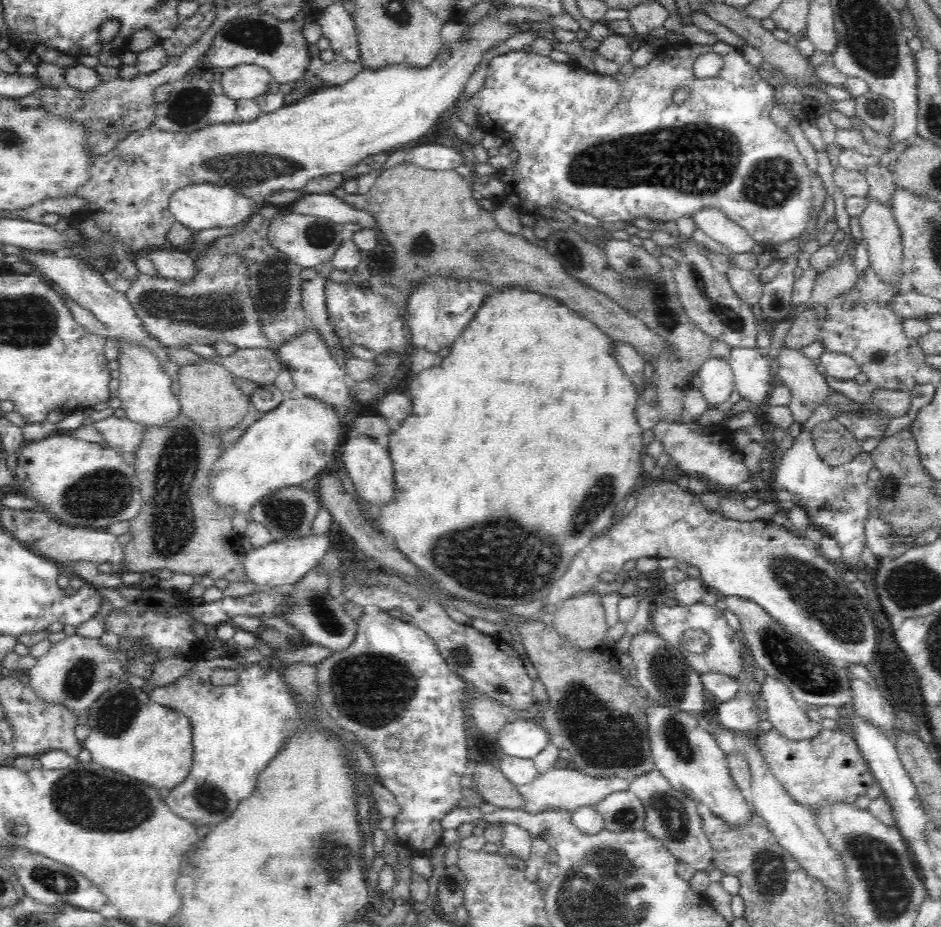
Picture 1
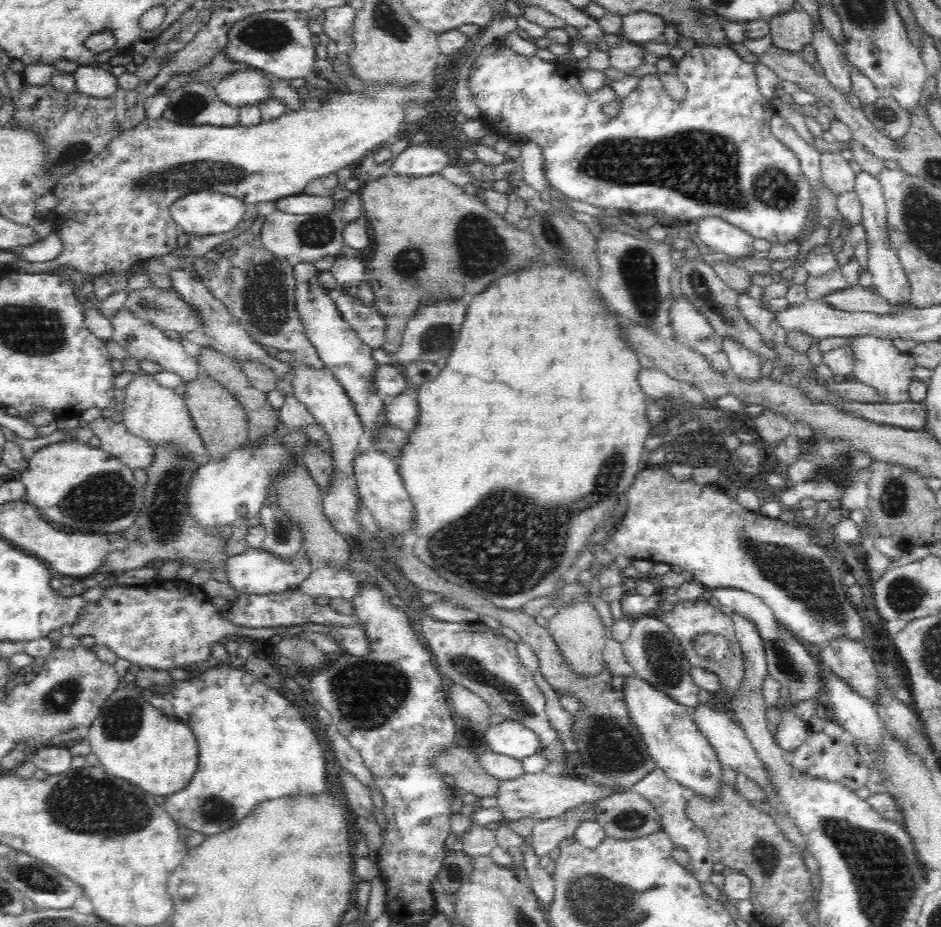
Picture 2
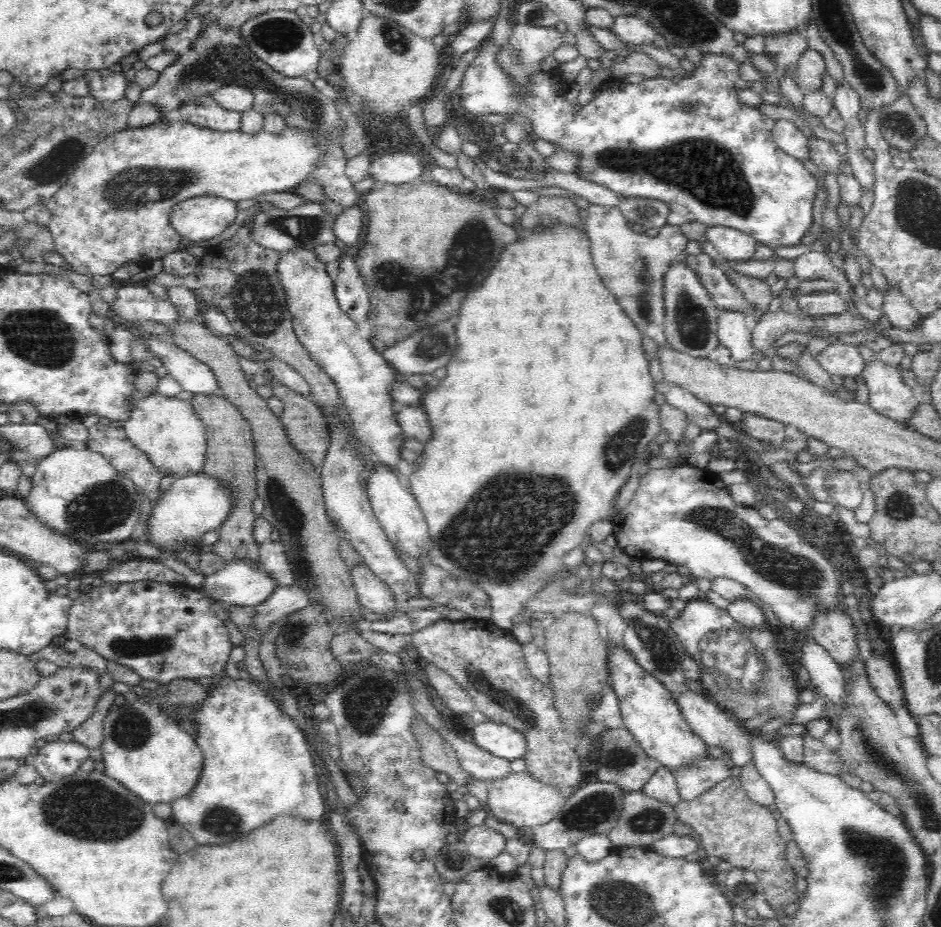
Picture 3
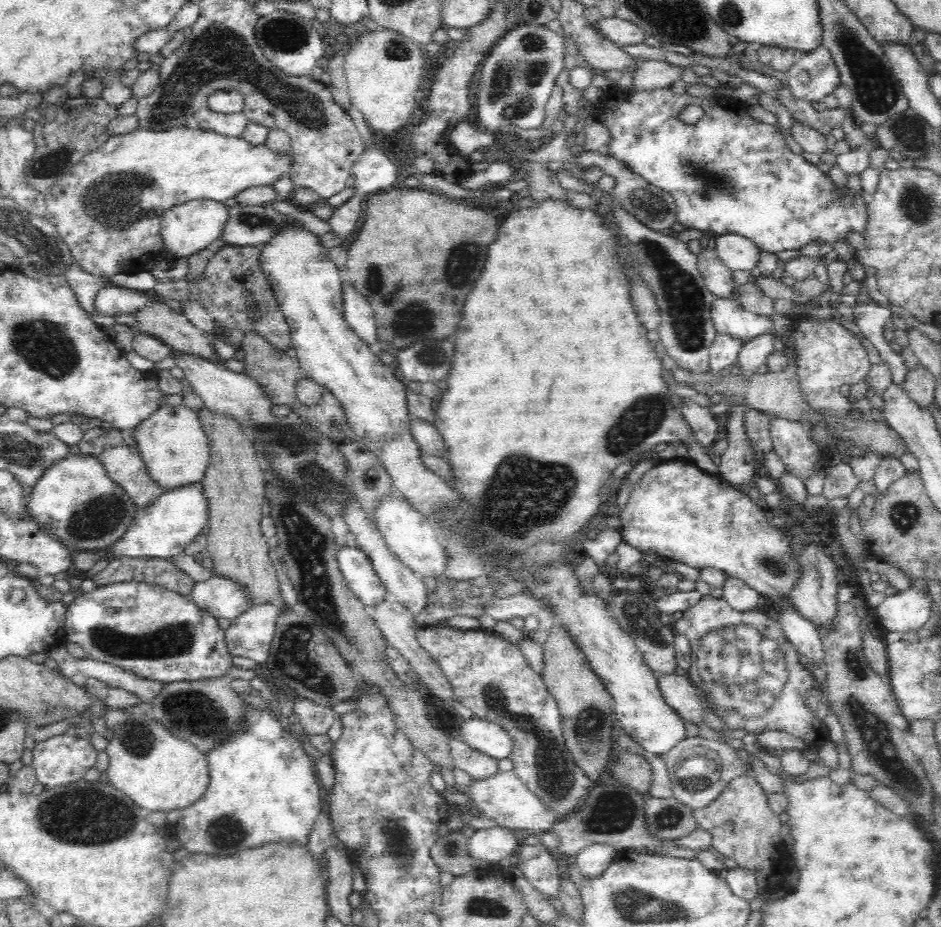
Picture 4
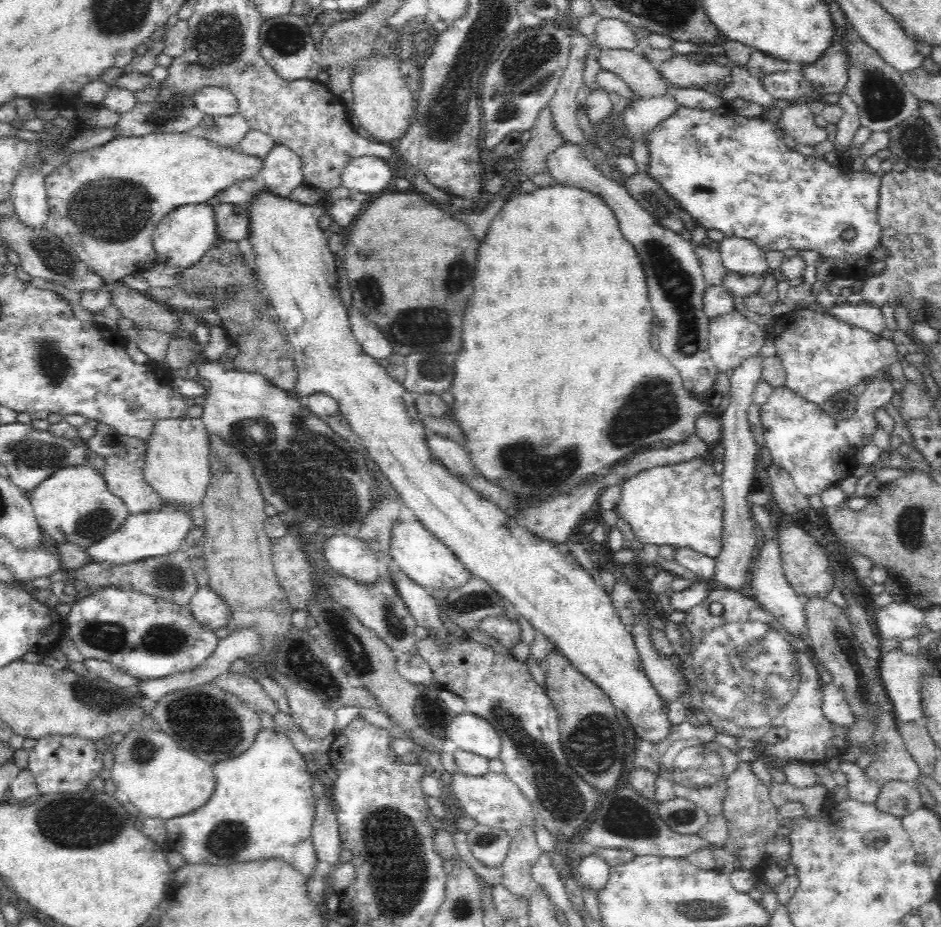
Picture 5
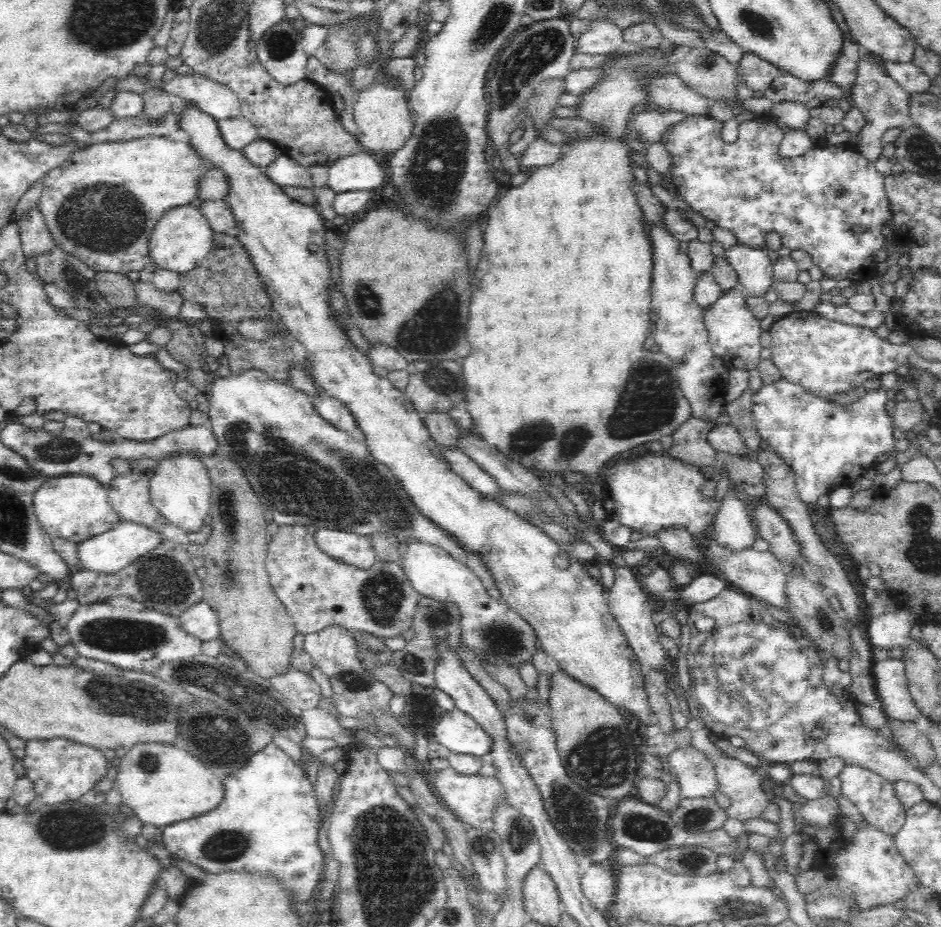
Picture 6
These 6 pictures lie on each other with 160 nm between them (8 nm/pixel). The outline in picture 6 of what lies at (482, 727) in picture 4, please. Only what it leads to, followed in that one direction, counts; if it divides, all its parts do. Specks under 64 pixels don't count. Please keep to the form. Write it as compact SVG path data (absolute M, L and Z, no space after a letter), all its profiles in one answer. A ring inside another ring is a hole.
M456 707L442 714L430 738L454 754L482 757L490 752L490 735Z

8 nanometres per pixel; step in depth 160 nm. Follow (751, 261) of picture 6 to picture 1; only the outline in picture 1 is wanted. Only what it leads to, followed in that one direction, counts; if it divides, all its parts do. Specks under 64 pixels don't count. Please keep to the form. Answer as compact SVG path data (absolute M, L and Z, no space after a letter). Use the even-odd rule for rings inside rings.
M706 207L694 214L696 228L704 231L712 241L722 244L733 254L750 252L755 240L721 210Z

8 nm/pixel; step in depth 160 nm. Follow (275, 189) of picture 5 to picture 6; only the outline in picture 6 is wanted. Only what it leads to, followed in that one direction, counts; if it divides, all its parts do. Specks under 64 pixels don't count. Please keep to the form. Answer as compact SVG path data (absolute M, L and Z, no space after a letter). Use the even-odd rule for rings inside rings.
M282 153L266 170L266 176L280 186L292 186L316 193L317 187L308 169Z

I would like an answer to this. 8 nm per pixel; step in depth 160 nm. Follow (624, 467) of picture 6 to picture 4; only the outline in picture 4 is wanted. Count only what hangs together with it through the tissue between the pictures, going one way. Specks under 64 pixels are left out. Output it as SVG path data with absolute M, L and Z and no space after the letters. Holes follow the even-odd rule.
M689 458L662 461L647 470L633 485L625 507L619 512L623 542L638 548L651 550L654 557L680 560L694 568L711 566L741 578L760 594L768 596L773 604L791 602L790 590L798 578L798 561L792 553L793 539L770 524L762 508L754 503L748 492L738 490L719 475L702 470Z

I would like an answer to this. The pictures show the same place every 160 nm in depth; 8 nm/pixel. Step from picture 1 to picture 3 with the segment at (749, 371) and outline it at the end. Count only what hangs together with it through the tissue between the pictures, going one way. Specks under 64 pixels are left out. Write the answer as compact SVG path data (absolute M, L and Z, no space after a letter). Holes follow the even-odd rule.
M722 310L717 316L717 337L731 352L732 362L749 360L754 354L752 349L752 333L762 318L762 313L754 310L736 311Z

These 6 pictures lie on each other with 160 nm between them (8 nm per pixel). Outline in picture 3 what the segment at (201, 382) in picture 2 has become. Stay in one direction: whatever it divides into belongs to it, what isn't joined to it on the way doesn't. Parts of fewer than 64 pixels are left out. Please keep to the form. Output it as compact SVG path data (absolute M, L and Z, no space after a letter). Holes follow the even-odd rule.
M198 394L191 401L191 406L203 423L207 439L207 456L203 473L218 479L226 489L230 489L232 506L225 522L216 530L219 538L208 550L230 564L234 559L248 559L252 567L259 564L259 548L254 540L254 526L258 515L254 512L254 500L258 498L256 471L256 450L250 426L237 407L223 396L205 396Z

